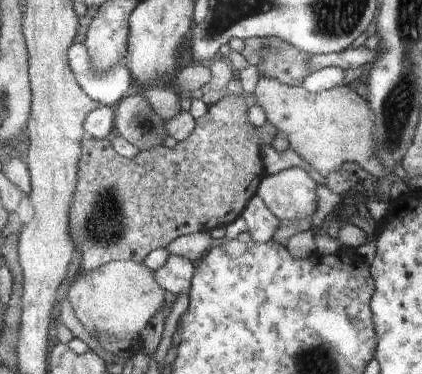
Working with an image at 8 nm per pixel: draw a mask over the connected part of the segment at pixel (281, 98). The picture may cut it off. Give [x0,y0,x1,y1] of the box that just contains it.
[253,74,391,177]

